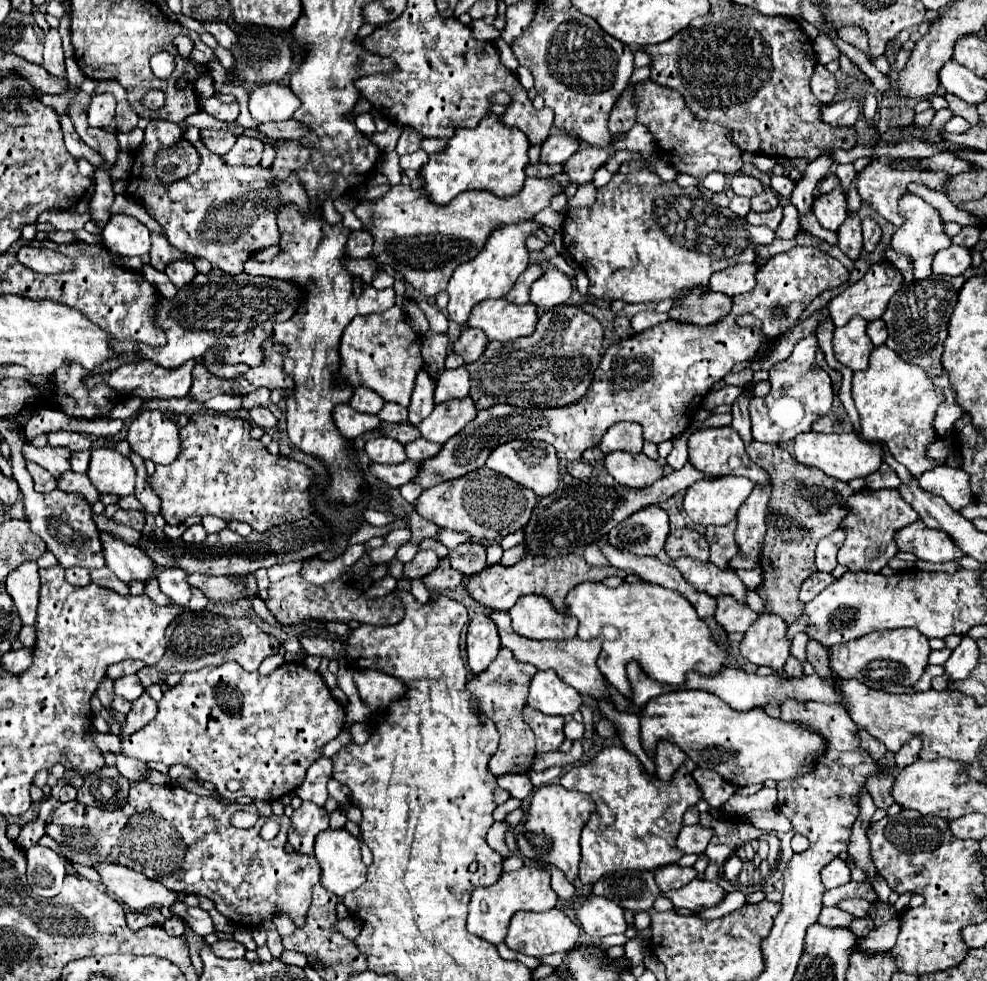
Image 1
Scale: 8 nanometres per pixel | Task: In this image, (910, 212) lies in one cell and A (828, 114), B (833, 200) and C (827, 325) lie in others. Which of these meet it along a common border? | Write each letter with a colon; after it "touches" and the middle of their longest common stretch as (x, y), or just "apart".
A: apart
B: apart
C: apart

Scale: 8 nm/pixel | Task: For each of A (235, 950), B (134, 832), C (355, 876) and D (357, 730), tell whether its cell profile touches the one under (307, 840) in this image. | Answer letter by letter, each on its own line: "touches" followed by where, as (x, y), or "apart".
A: apart
B: touches (304, 853)
C: touches (315, 838)
D: apart

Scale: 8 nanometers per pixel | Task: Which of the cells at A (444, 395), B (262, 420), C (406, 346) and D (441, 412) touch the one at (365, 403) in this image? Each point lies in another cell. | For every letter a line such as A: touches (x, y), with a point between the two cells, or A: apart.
A: apart
B: apart
C: touches (371, 389)
D: apart

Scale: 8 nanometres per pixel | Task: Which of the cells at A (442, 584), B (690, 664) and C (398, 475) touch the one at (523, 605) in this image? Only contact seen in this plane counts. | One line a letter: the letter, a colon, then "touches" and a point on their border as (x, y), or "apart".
A: apart
B: touches (576, 621)
C: apart

